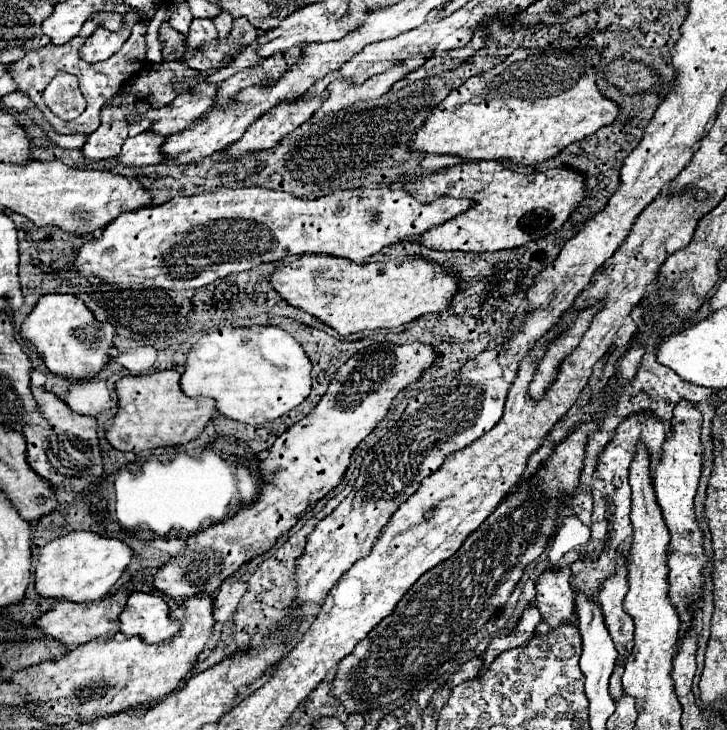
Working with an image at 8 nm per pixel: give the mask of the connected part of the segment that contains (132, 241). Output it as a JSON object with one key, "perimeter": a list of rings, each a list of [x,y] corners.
{"perimeter":[[[223,188],[219,192],[205,192],[197,196],[177,196],[161,206],[147,206],[135,212],[125,212],[115,218],[99,240],[87,242],[75,256],[75,266],[87,276],[99,276],[119,288],[129,286],[157,286],[165,290],[185,290],[207,286],[229,274],[251,270],[257,264],[277,262],[293,254],[325,254],[347,258],[351,262],[365,262],[389,244],[409,240],[439,226],[453,216],[465,212],[469,200],[437,198],[431,204],[419,204],[403,188],[353,188],[337,190],[317,200],[301,200],[287,192],[267,188]]]}

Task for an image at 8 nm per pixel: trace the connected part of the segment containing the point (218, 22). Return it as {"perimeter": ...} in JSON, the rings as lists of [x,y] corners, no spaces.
{"perimeter":[[[221,10],[219,16],[213,18],[213,22],[215,22],[215,26],[217,26],[219,38],[227,38],[227,34],[229,34],[229,30],[231,30],[231,22],[233,22],[233,18],[229,16],[229,12]]]}

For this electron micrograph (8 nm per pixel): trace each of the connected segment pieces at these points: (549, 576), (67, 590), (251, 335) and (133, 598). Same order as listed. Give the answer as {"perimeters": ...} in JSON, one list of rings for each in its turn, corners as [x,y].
{"perimeters":[[[[571,568],[545,570],[535,582],[535,602],[541,610],[541,622],[535,632],[547,634],[563,622],[575,618],[575,592],[571,590]]],[[[71,532],[67,536],[51,540],[39,550],[39,560],[35,568],[35,592],[43,598],[67,602],[101,600],[121,578],[131,558],[131,548],[117,538],[97,536],[93,532]]],[[[219,328],[201,336],[189,348],[181,390],[189,398],[213,398],[219,414],[231,420],[261,424],[283,416],[309,396],[311,362],[299,342],[281,328]]],[[[145,592],[129,594],[119,620],[125,636],[139,636],[147,644],[169,640],[179,630],[179,622],[171,620],[169,606],[163,598]]]]}

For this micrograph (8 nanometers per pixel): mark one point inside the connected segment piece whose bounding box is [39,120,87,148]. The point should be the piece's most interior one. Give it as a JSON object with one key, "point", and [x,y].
{"point":[71,140]}

